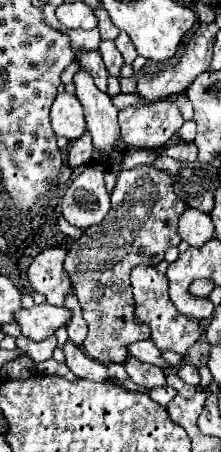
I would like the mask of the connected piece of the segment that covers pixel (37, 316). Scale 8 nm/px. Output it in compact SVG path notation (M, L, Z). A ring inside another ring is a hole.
M48 302L34 306L30 310L16 312L16 322L24 336L32 340L42 340L52 336L60 326L66 326L70 318L70 310L64 310L64 306L52 306Z

